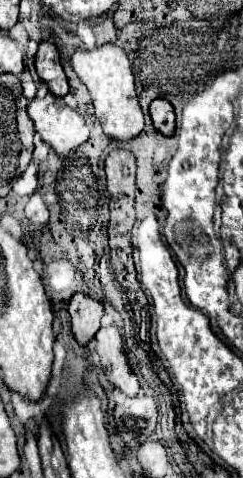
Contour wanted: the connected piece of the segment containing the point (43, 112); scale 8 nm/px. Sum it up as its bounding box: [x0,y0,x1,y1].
[28,94,88,156]

